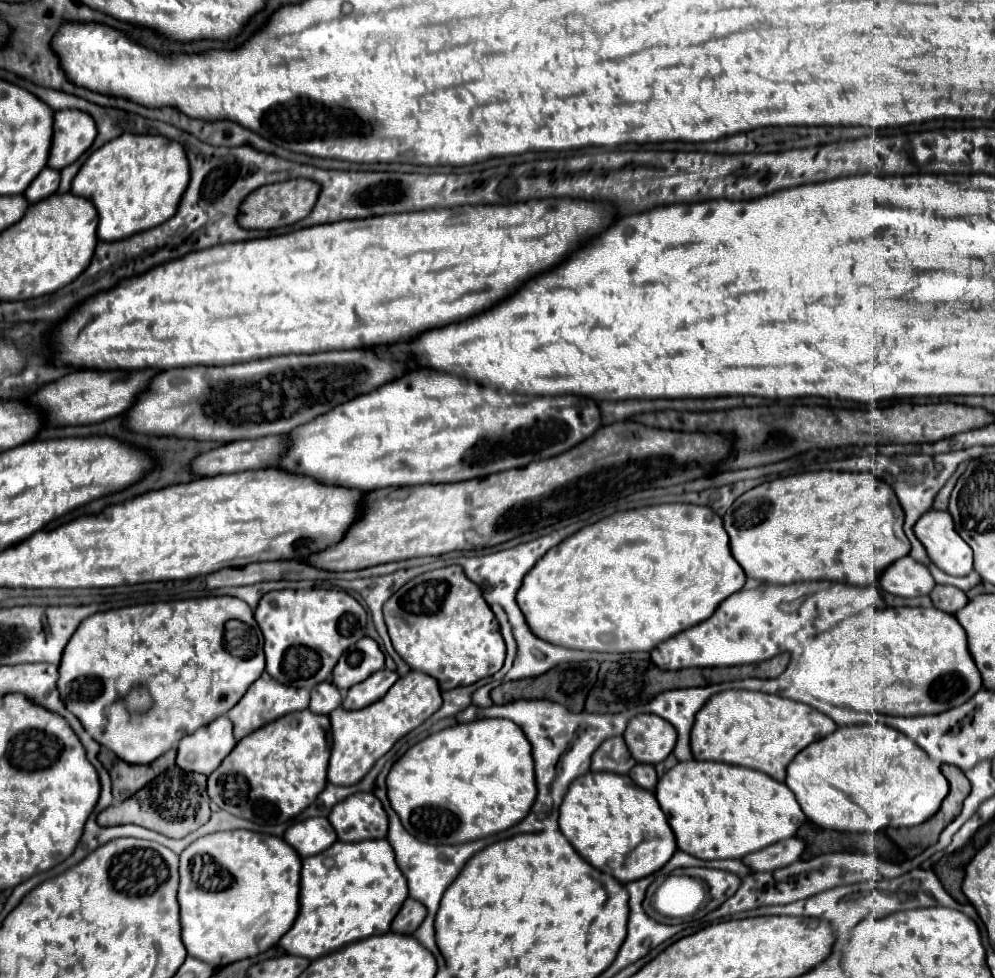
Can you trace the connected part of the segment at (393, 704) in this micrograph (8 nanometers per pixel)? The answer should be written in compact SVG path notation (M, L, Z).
M411 670L407 676L399 678L393 684L393 688L389 688L389 692L375 704L353 712L345 708L333 710L329 714L333 750L327 780L337 786L357 784L373 768L373 764L393 748L393 744L399 738L403 738L407 732L425 722L433 712L439 710L439 706L441 706L441 692L437 680L433 680L423 672Z

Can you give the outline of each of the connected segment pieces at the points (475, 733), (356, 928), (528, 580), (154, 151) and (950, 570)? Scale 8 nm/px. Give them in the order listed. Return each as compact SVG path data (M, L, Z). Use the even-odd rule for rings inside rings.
M477 718L445 728L409 748L387 776L387 796L401 824L427 844L463 844L507 830L521 822L537 796L531 744L523 730L505 718Z
M363 840L363 842L335 842L331 848L327 848L321 854L309 856L303 860L301 870L301 910L293 924L293 928L281 938L279 946L285 948L287 954L293 956L305 956L309 960L321 958L325 954L331 954L333 950L339 950L351 942L385 934L391 930L391 922L399 908L403 906L405 898L409 896L407 878L399 870L395 862L395 852L387 840ZM325 858L333 860L333 866L325 866Z
M657 504L615 512L551 548L525 576L517 602L537 636L557 646L591 652L653 650L663 640L707 620L717 606L743 588L747 576L729 550L721 516L707 506Z
M123 132L95 150L73 180L71 192L91 200L99 212L99 240L123 240L167 222L189 184L185 148L159 134Z
M929 510L915 524L915 536L927 548L929 558L951 576L967 576L973 570L973 550L955 530L949 512Z

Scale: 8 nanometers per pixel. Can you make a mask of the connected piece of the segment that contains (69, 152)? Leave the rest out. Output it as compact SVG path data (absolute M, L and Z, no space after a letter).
M83 110L55 112L55 134L49 154L49 168L61 170L73 164L95 140L97 124Z

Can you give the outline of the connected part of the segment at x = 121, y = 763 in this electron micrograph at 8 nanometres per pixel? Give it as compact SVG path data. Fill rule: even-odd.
M111 750L99 752L99 762L109 770L113 780L113 796L115 802L123 802L129 796L133 796L137 790L141 790L147 782L151 782L155 776L165 772L169 766L175 764L175 750L165 752L151 764L129 764L121 758L117 758Z

